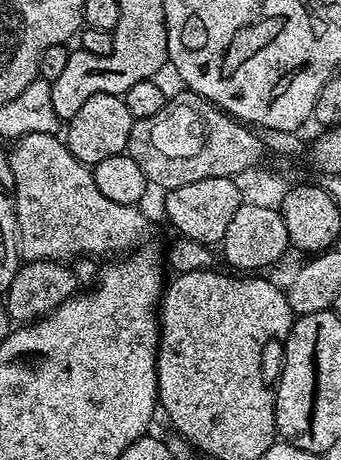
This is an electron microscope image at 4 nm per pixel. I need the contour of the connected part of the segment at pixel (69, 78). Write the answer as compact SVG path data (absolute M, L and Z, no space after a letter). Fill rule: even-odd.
M140 24L140 28L128 28L128 32L113 32L113 52L108 57L99 57L97 54L90 54L83 50L76 50L68 56L68 61L60 68L56 80L51 81L52 97L54 98L54 114L58 114L61 122L67 122L78 114L78 109L82 107L82 102L86 98L94 98L94 94L114 94L123 96L136 82L152 79L152 68L159 68L156 64L156 52L152 52L152 40L156 40L156 48L160 48L160 61L168 62L168 31L166 24L160 24L160 32L156 36L148 36L148 28Z

